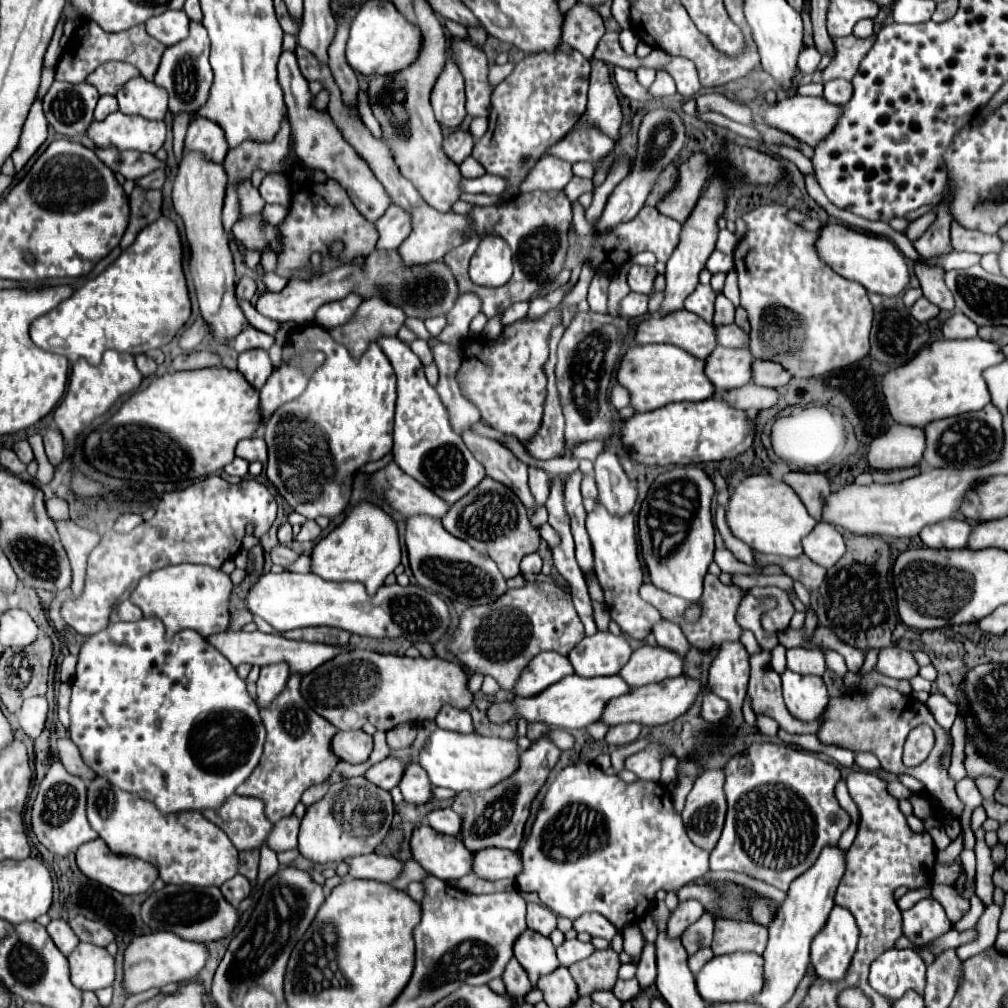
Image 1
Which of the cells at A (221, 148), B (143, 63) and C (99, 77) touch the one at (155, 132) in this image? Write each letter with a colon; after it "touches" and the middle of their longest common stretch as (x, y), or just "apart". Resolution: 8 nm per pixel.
A: apart
B: apart
C: apart

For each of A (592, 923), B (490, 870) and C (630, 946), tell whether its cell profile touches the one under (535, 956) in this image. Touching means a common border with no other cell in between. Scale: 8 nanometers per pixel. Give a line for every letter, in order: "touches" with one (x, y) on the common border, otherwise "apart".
A: apart
B: apart
C: apart

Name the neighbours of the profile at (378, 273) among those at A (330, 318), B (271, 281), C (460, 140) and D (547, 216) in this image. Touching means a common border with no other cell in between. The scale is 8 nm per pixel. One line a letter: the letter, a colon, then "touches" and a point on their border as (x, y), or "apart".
A: touches (338, 299)
B: touches (280, 290)
C: apart
D: touches (453, 274)

